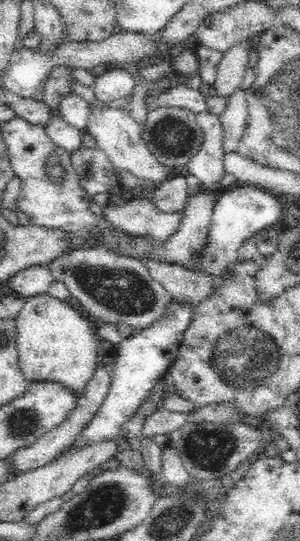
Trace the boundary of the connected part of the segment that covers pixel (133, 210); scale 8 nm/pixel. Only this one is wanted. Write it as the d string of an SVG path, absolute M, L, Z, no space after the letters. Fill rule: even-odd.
M139 198L125 205L104 207L107 222L125 234L144 238L149 236L157 242L167 241L185 219L185 207L176 213L165 213L149 198Z

